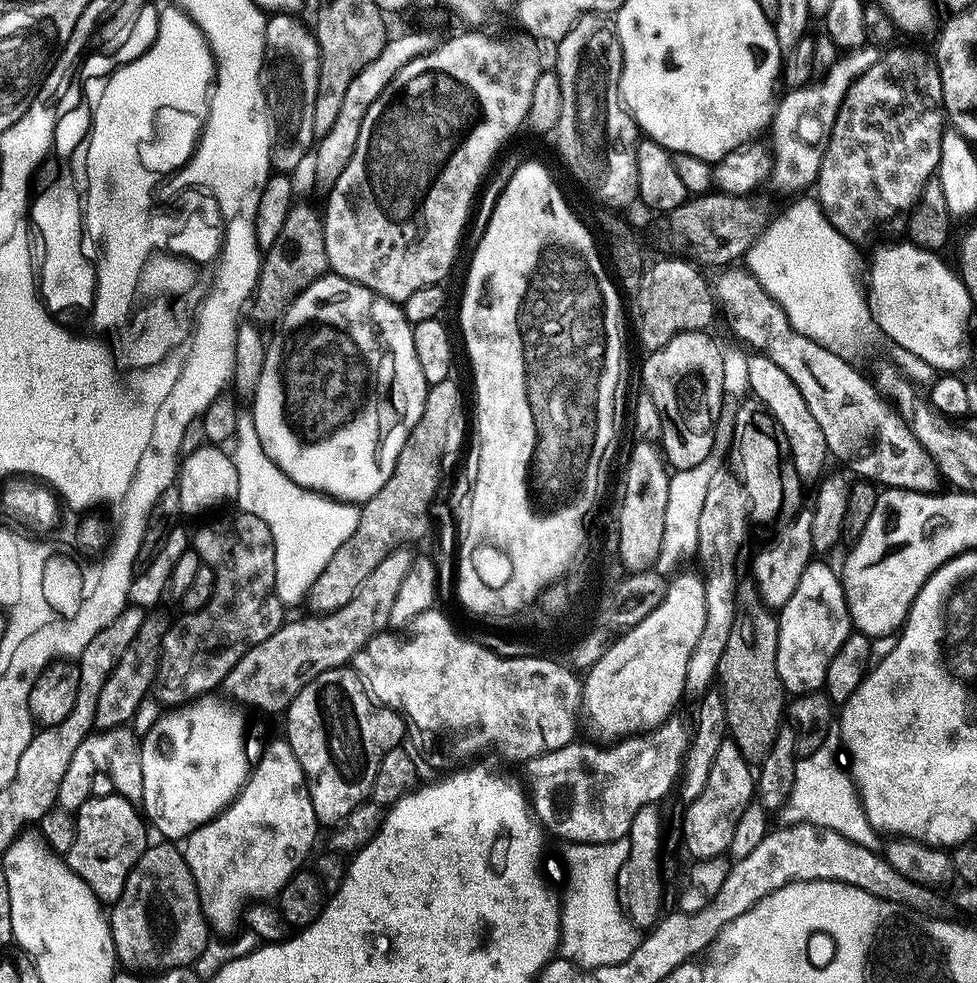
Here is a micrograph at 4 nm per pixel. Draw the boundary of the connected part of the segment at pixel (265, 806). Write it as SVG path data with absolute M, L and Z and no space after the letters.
M280 750L277 756L269 760L267 757L256 769L250 790L246 790L242 802L238 802L230 814L183 833L184 844L181 843L179 849L186 862L190 862L190 870L194 870L211 933L224 943L240 941L242 934L252 929L254 910L273 903L283 893L286 878L290 878L292 871L307 857L304 855L315 836L318 836L318 829L310 806L308 786L300 777L292 755L287 750Z

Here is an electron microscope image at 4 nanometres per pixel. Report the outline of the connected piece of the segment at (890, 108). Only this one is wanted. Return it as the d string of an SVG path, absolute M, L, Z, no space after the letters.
M908 48L902 54L902 66L882 68L883 61L876 60L871 71L863 72L851 84L838 110L830 138L823 147L824 157L814 185L814 196L828 221L847 240L861 242L883 224L911 213L928 181L937 175L946 112L938 103L944 94L940 64L929 53L928 56L916 48Z

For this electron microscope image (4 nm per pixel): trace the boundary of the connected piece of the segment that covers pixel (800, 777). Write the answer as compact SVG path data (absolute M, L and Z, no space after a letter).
M839 725L828 728L825 740L813 754L804 756L797 777L780 810L779 819L783 824L810 824L833 827L843 835L878 848L884 844L865 811L860 797L856 793L855 779L846 767L843 754L843 731Z

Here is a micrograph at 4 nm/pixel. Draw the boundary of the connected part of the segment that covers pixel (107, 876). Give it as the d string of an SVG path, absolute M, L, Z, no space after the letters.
M115 794L107 795L93 795L78 807L78 827L64 856L68 864L78 870L78 874L90 878L90 882L98 886L105 898L111 898L122 890L126 870L130 870L134 858L146 843L146 828L140 823L138 814L134 814L130 802Z

